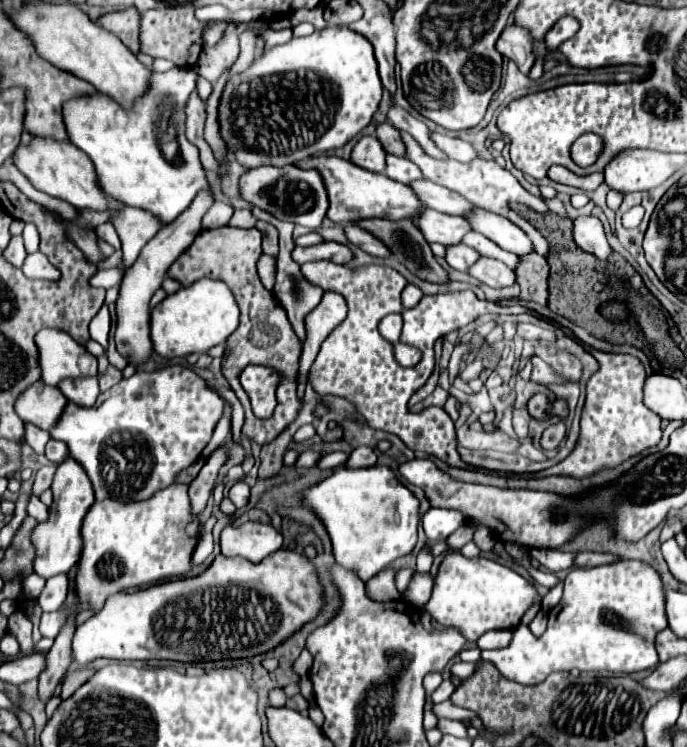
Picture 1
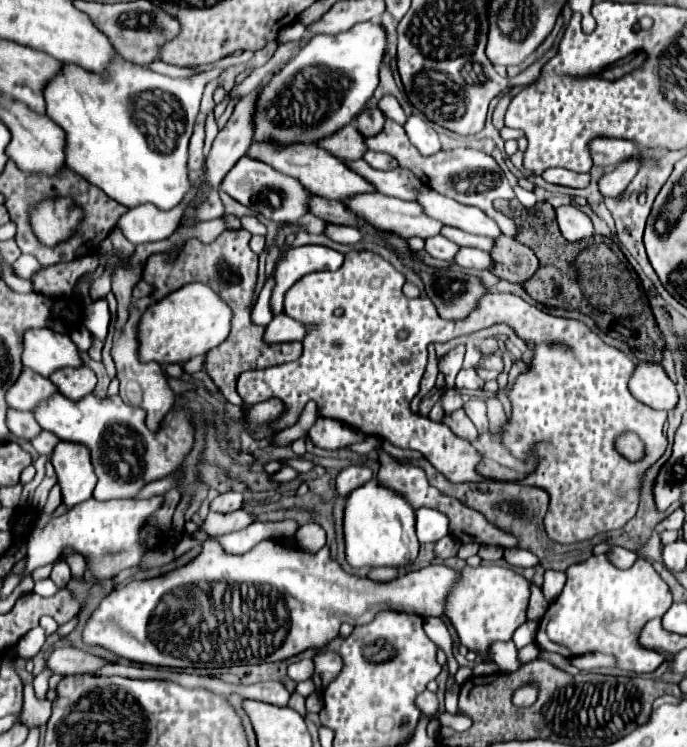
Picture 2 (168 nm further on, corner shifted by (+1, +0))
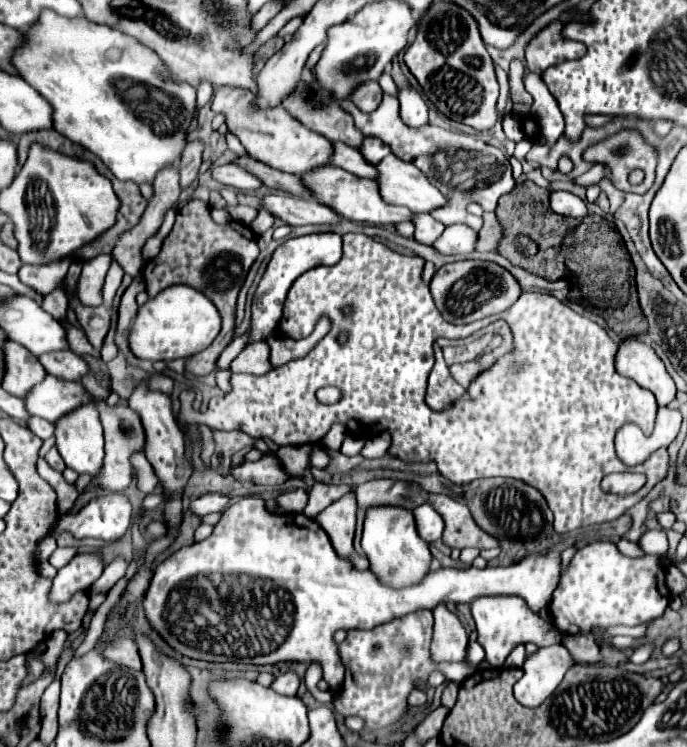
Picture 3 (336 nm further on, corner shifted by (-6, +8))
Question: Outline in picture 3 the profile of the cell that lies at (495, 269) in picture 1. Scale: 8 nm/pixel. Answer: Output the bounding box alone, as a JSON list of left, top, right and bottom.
[435,226,477,254]

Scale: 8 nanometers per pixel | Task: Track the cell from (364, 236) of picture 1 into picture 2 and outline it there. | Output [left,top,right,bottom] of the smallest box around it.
[324,224,360,244]

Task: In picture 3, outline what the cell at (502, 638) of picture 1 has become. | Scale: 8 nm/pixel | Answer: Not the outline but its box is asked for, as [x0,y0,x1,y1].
[515,644,573,706]

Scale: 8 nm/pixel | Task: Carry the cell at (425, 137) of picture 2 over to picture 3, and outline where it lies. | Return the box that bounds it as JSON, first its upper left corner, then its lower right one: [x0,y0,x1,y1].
[399,88,429,128]

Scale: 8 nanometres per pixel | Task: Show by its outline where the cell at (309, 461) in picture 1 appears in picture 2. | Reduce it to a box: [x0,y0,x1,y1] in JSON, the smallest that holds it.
[270,466,298,484]

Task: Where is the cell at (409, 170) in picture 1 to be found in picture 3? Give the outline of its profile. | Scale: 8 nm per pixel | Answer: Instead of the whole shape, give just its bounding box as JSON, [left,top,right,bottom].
[361,138,391,164]

